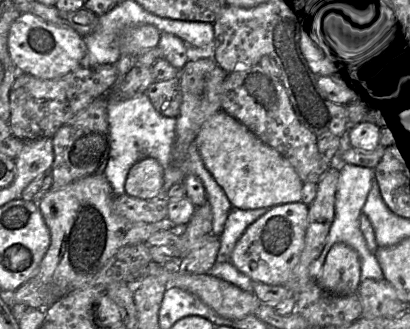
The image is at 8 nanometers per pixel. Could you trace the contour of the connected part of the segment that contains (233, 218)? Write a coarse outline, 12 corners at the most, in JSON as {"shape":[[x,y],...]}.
{"shape":[[270,208],[231,209],[210,271],[231,266],[236,242]]}

